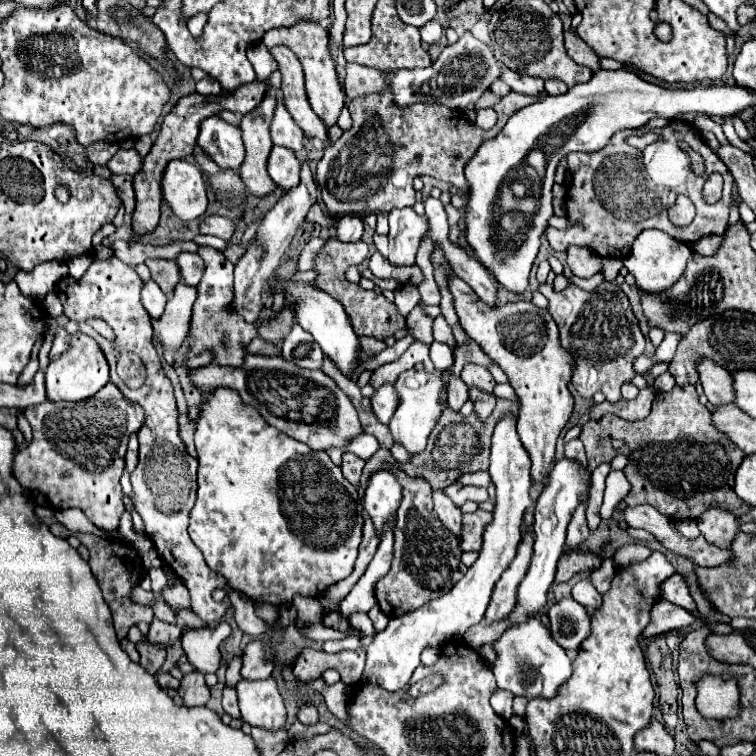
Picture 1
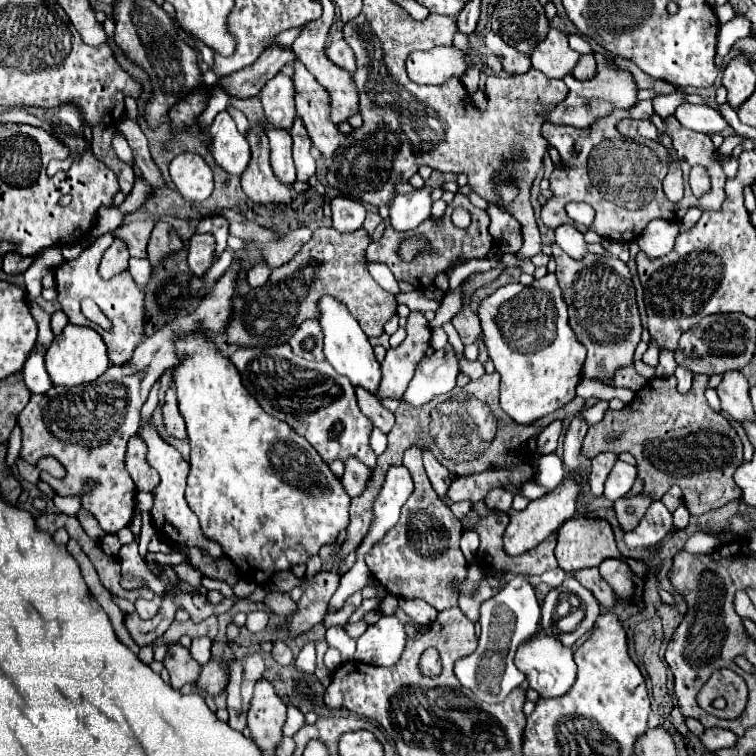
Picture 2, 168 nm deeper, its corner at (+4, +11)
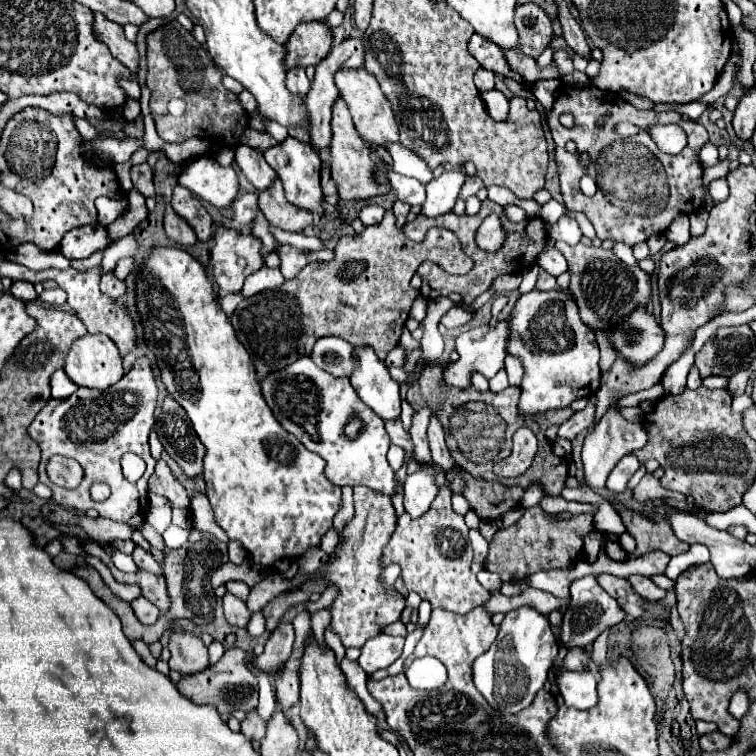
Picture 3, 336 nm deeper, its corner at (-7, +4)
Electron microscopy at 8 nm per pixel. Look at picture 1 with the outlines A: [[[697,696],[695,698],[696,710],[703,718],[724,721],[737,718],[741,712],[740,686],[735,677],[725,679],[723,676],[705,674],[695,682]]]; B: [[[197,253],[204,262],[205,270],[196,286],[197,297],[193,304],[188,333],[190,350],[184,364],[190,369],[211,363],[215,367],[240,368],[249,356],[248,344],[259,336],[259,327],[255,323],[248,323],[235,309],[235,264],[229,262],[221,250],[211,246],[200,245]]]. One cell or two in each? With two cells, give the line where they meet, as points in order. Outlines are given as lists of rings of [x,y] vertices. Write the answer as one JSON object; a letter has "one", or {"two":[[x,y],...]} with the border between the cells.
{"A":"one","B":{"two":[[189,355],[199,355],[207,352],[210,355],[211,362]]}}

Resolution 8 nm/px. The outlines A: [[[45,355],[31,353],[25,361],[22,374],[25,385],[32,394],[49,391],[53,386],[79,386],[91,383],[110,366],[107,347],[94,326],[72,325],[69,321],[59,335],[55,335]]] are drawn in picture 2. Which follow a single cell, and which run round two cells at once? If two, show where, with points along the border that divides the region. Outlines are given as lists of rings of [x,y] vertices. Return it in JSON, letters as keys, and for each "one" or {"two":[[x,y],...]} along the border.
{"A":{"two":[[43,355],[45,369],[53,385]]}}

